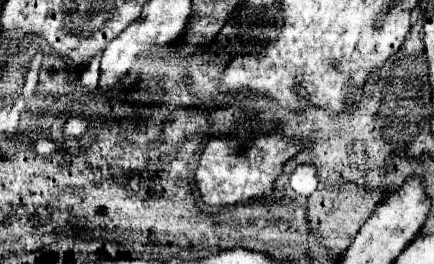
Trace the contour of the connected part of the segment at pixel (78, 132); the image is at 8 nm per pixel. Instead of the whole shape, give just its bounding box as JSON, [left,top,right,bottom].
[63,119,85,137]

